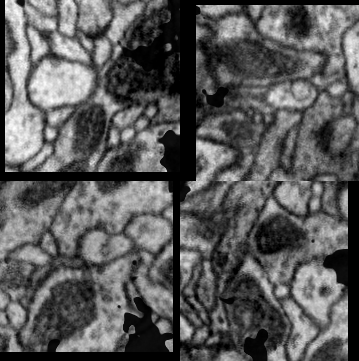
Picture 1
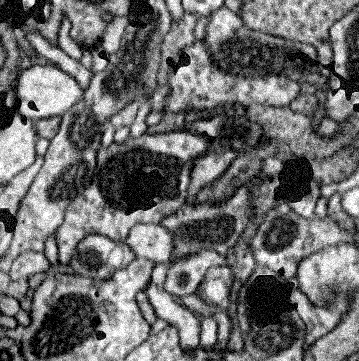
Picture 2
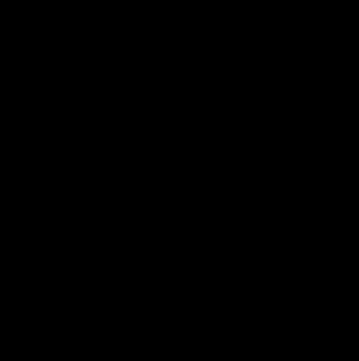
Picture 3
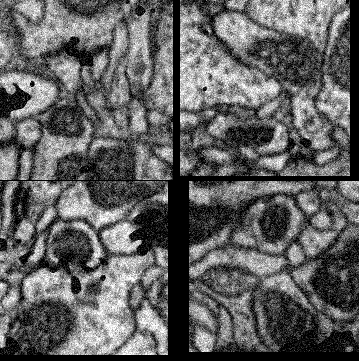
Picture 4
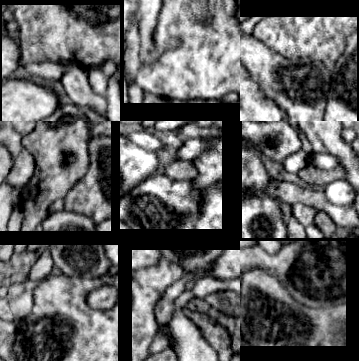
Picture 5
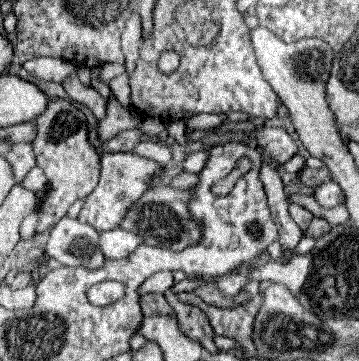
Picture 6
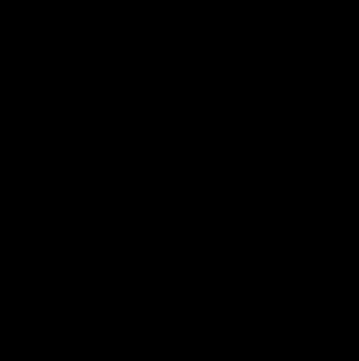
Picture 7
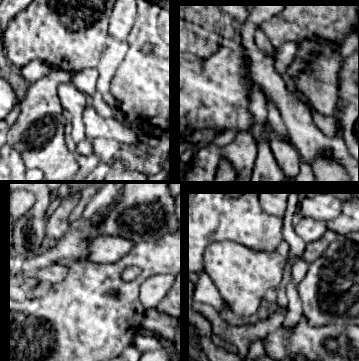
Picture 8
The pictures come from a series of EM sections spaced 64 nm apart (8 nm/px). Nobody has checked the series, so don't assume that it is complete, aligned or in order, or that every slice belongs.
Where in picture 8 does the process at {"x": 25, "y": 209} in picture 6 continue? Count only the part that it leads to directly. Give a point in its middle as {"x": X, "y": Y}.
{"x": 23, "y": 200}

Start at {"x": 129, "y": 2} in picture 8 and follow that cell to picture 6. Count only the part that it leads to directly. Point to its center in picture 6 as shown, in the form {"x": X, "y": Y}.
{"x": 131, "y": 39}

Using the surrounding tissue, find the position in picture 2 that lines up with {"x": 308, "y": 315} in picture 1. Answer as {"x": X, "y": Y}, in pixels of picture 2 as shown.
{"x": 319, "y": 315}

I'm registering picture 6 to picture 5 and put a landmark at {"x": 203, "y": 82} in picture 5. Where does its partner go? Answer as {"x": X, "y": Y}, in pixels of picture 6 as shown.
{"x": 200, "y": 100}

